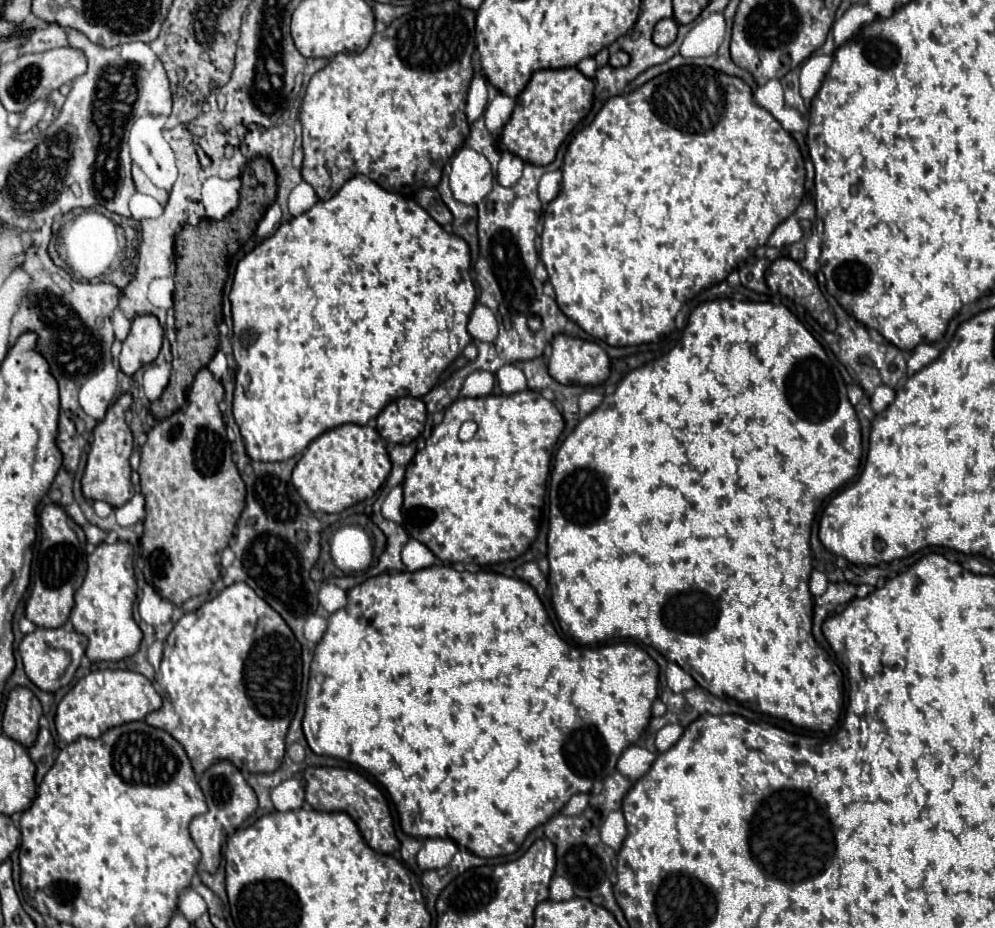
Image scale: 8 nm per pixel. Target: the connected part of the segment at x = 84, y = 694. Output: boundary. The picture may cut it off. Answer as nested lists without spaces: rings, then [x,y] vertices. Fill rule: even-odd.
[[[99,670],[81,678],[65,694],[57,706],[55,726],[59,740],[71,743],[81,736],[97,738],[101,732],[115,728],[117,724],[145,720],[145,716],[157,708],[161,708],[161,696],[143,674],[131,670]]]

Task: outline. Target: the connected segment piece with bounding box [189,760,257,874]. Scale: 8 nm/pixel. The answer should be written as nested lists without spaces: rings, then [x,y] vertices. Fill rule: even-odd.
[[[221,760],[215,766],[211,766],[207,772],[203,772],[199,776],[199,786],[205,794],[209,810],[191,820],[189,832],[191,832],[195,846],[201,852],[201,862],[203,862],[205,870],[209,874],[215,874],[215,870],[219,868],[219,862],[221,862],[221,848],[223,848],[225,840],[255,812],[257,796],[249,788],[249,784],[243,780],[241,772],[227,760]]]

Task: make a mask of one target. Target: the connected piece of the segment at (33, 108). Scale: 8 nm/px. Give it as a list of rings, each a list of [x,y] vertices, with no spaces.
[[[37,100],[37,102],[33,102],[25,112],[21,112],[21,122],[19,122],[19,126],[17,126],[17,134],[23,134],[23,132],[27,132],[27,130],[31,130],[33,126],[37,126],[37,122],[41,120],[41,116],[45,114],[45,110],[47,110],[47,100]]]

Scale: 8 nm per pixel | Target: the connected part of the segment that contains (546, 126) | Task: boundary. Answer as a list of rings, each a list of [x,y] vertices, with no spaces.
[[[579,68],[539,70],[533,74],[527,88],[519,94],[511,120],[505,124],[497,144],[499,150],[517,154],[529,164],[547,166],[555,160],[555,154],[571,130],[593,108],[593,80],[583,76]]]

